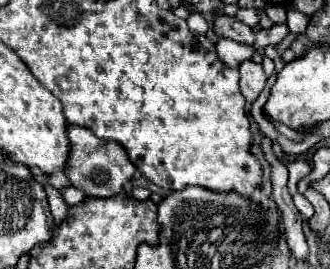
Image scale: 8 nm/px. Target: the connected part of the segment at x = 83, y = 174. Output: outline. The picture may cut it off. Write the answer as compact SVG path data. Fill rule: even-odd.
M70 126L70 158L68 158L68 170L66 176L72 180L74 188L80 188L88 196L100 196L110 198L114 194L124 192L124 184L134 176L136 166L130 162L126 150L114 142L114 140L100 140L92 134L92 130L84 126Z

